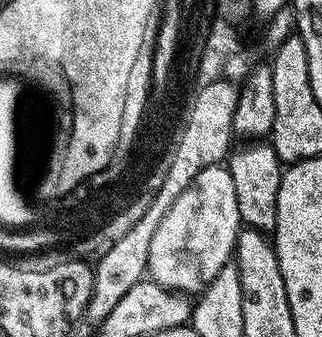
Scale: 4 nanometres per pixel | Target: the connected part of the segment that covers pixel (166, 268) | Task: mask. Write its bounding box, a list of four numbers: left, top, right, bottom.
[146,165,241,296]

